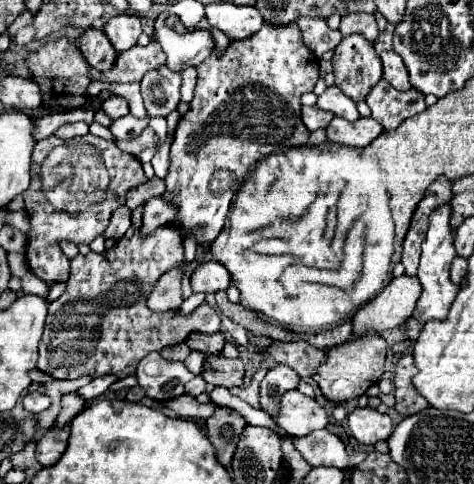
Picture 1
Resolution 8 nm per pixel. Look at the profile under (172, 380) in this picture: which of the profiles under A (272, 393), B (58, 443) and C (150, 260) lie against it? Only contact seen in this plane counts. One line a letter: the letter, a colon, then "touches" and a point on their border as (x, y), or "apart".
A: apart
B: apart
C: touches (143, 358)

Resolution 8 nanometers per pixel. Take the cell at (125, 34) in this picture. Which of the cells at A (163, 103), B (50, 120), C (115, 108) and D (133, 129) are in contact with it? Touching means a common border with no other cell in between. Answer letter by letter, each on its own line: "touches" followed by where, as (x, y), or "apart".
A: apart
B: apart
C: apart
D: apart

